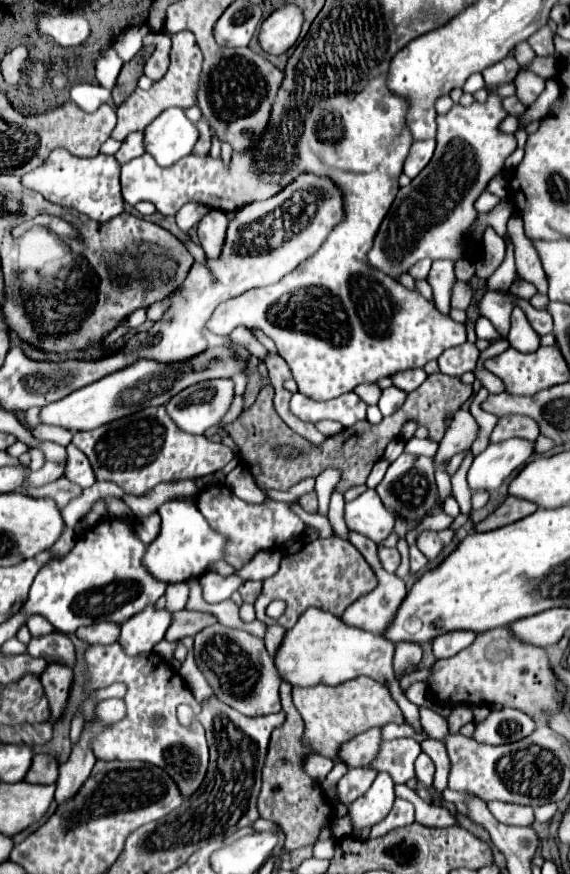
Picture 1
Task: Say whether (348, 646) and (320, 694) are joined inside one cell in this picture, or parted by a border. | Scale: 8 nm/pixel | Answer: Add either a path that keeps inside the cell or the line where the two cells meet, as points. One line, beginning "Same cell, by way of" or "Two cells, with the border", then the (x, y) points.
Two cells, with the border (292, 687), (305, 688), (320, 684), (337, 686), (342, 682), (365, 676), (381, 682), (387, 688)

